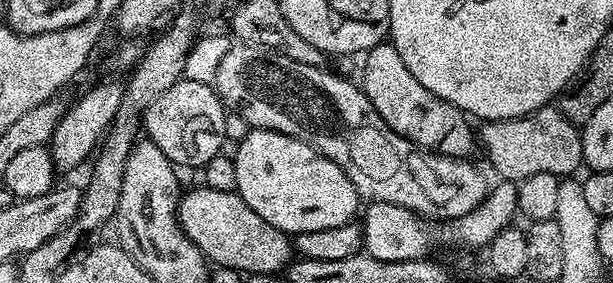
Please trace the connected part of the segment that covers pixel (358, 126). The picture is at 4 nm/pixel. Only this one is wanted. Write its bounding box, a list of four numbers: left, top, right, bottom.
[214,42,490,221]

